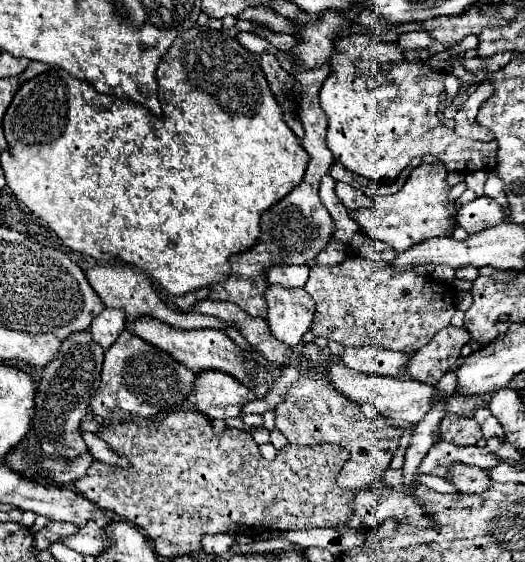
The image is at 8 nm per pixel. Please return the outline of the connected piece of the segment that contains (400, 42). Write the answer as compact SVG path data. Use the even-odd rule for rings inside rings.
M407 32L399 36L395 43L402 49L429 48L435 40L427 32Z

